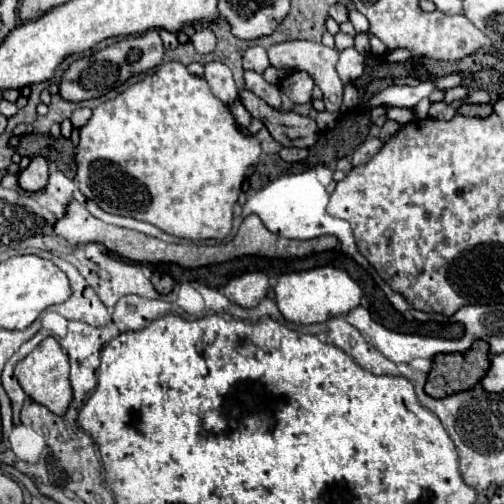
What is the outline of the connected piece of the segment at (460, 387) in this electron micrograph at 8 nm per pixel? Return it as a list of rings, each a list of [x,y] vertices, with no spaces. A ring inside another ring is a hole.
[[[476,340],[472,348],[462,354],[436,354],[428,372],[426,394],[446,398],[470,390],[488,372],[488,366],[488,344],[484,340]]]

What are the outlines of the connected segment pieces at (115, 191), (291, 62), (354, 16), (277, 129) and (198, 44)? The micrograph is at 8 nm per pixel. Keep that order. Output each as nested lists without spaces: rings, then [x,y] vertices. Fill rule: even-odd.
[[[168,62],[94,110],[88,124],[80,128],[76,178],[80,192],[110,214],[154,224],[178,238],[224,240],[232,230],[232,208],[242,184],[252,176],[260,154],[258,138],[240,130],[228,106],[210,92],[208,82],[190,74],[180,62]]]
[[[290,40],[290,42],[280,42],[268,48],[268,58],[270,64],[274,68],[294,68],[294,70],[306,70],[316,86],[322,90],[324,94],[324,104],[328,112],[338,112],[342,106],[342,92],[344,92],[344,84],[340,80],[340,76],[336,74],[336,60],[338,60],[338,50],[336,48],[328,48],[324,44],[318,42],[308,42],[308,40]]]
[[[350,8],[350,10],[348,10],[348,18],[350,18],[350,22],[354,24],[356,32],[368,32],[368,20],[366,20],[358,10]]]
[[[242,90],[238,96],[246,106],[246,110],[250,112],[250,116],[262,120],[272,138],[280,146],[310,148],[318,140],[318,126],[312,118],[276,110],[268,106],[262,98],[256,98],[256,94],[252,94],[250,90]]]
[[[210,28],[196,30],[196,34],[190,40],[192,40],[198,54],[208,54],[208,52],[212,52],[216,48],[216,36],[214,36],[214,32]]]

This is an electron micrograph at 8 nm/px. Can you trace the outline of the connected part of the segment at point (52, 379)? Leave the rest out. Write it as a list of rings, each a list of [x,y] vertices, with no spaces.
[[[56,338],[42,340],[24,360],[20,360],[14,368],[16,380],[20,382],[22,390],[38,404],[46,406],[56,416],[64,416],[70,402],[72,402],[72,388],[68,382],[68,356],[62,352]]]

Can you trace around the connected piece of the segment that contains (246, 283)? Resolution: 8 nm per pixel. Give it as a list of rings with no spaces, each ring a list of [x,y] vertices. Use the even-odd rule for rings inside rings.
[[[248,272],[248,274],[242,274],[234,280],[230,280],[224,286],[224,296],[242,308],[256,308],[258,302],[266,296],[268,286],[270,284],[268,284],[266,274]]]

